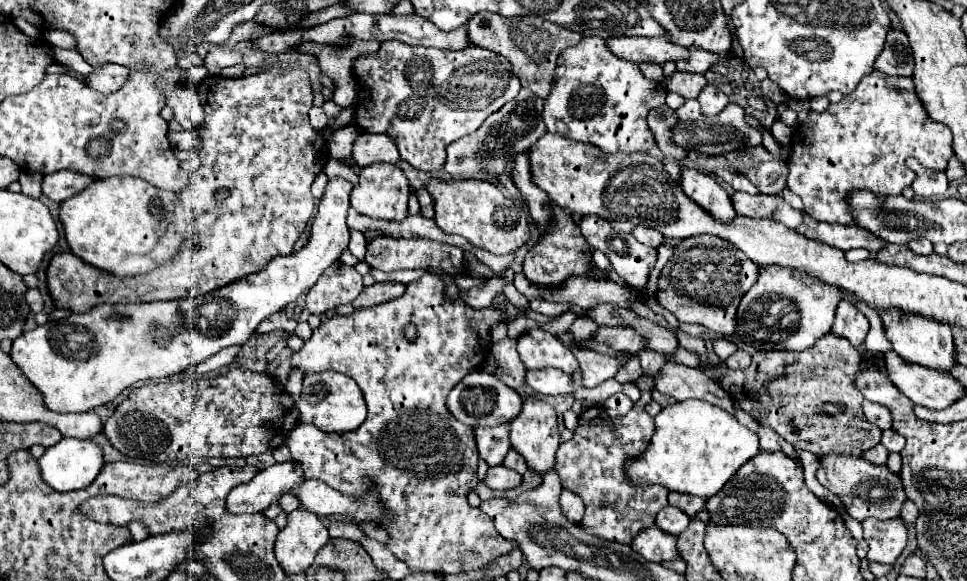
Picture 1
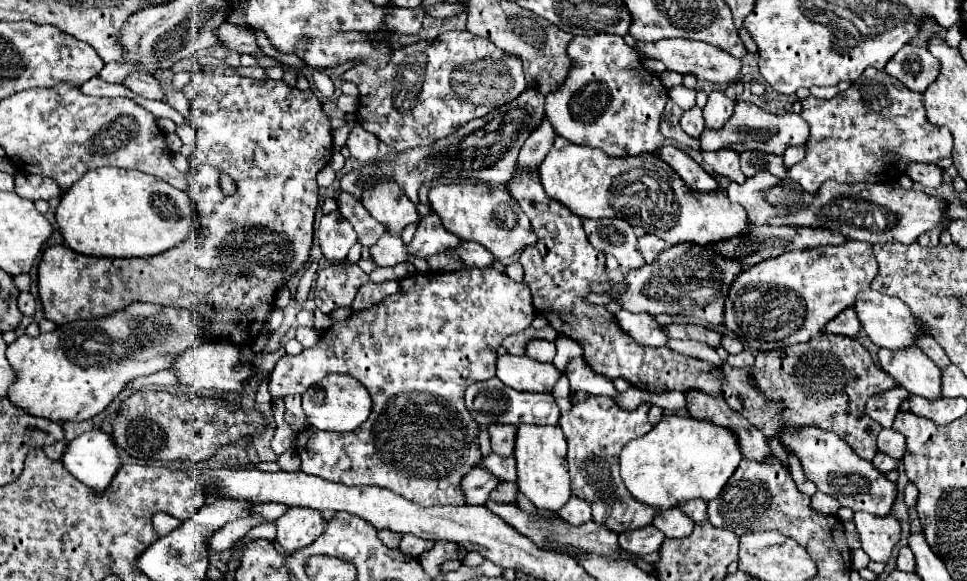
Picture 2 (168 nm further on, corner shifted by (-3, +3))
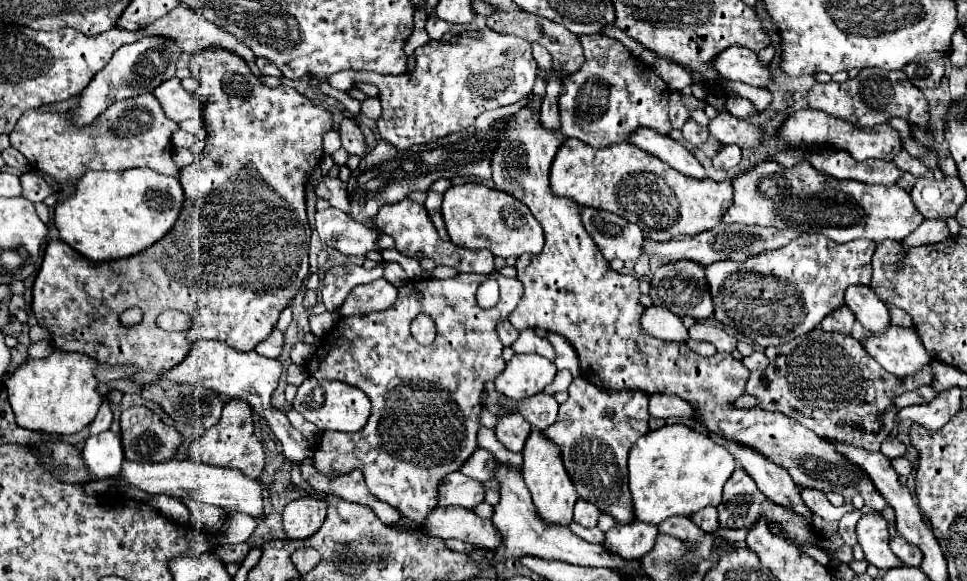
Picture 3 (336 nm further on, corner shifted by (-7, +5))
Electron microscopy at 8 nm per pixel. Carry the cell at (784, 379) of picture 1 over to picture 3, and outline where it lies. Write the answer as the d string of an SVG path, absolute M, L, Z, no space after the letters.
M815 328L803 338L793 338L783 346L767 348L769 366L749 374L745 394L759 400L761 410L783 412L819 436L837 440L847 446L859 446L869 452L879 452L881 442L895 426L891 398L931 384L931 368L911 378L897 378L883 370L853 336L825 332Z

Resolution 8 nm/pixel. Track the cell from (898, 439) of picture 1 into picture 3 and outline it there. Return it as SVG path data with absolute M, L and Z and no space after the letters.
M885 440L881 444L881 454L885 454L887 458L899 458L905 456L905 444L899 440Z

